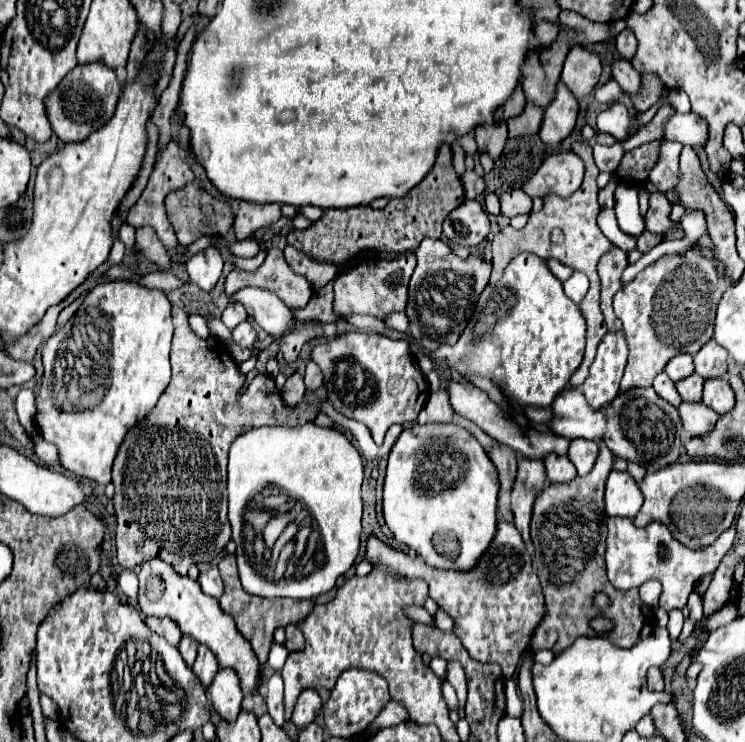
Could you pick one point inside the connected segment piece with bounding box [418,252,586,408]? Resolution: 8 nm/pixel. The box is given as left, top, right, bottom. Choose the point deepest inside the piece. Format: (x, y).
(527, 336)

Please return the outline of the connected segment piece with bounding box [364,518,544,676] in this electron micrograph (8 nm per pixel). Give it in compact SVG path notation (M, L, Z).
M504 518L498 520L498 530L494 540L490 542L492 546L488 546L488 550L482 554L482 558L476 562L476 566L472 570L440 570L434 566L428 566L424 562L422 556L408 556L402 550L394 550L392 546L384 544L382 540L378 540L374 534L368 538L366 542L366 560L370 564L388 568L390 572L414 580L420 578L424 582L430 584L430 598L438 602L438 606L442 610L446 610L454 620L456 620L456 636L462 640L464 648L470 652L470 656L478 662L496 662L502 666L504 674L514 674L522 654L526 652L528 644L530 644L530 636L534 632L534 628L538 626L538 622L544 616L544 596L542 596L542 588L538 582L538 576L532 568L532 558L524 548L524 542L520 538L520 532L516 530L514 524L508 524Z

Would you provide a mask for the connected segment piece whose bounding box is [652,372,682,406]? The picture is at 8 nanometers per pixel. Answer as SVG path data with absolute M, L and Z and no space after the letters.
M662 372L662 374L658 374L656 378L654 378L654 390L664 398L664 400L668 400L670 404L674 404L674 406L678 406L680 402L682 402L682 398L680 398L680 394L676 392L676 386L674 386L674 382L668 378L668 374L666 372Z

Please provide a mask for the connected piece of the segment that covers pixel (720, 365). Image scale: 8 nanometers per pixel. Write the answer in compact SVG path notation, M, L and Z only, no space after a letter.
M710 340L694 354L696 374L706 380L722 378L726 374L726 360L728 352L720 344L716 344L716 340Z

